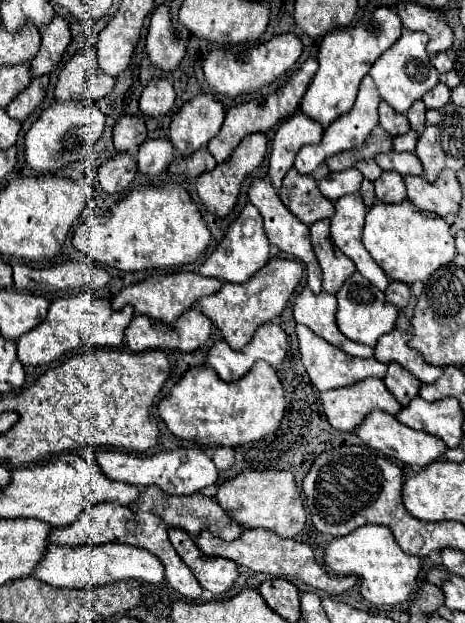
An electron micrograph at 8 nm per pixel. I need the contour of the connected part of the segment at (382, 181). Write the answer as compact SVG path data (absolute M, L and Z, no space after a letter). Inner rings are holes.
M385 171L375 181L375 193L381 203L401 203L407 199L403 177L397 171Z

